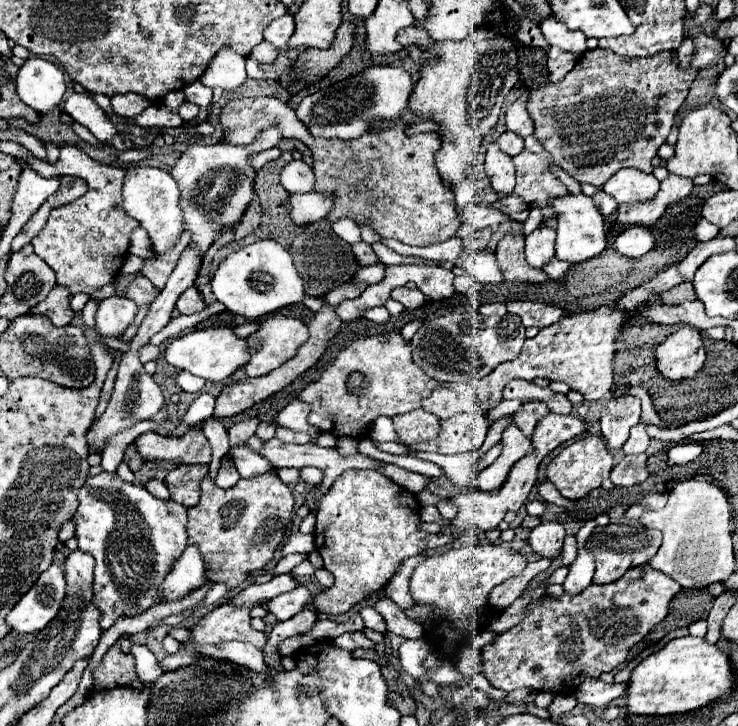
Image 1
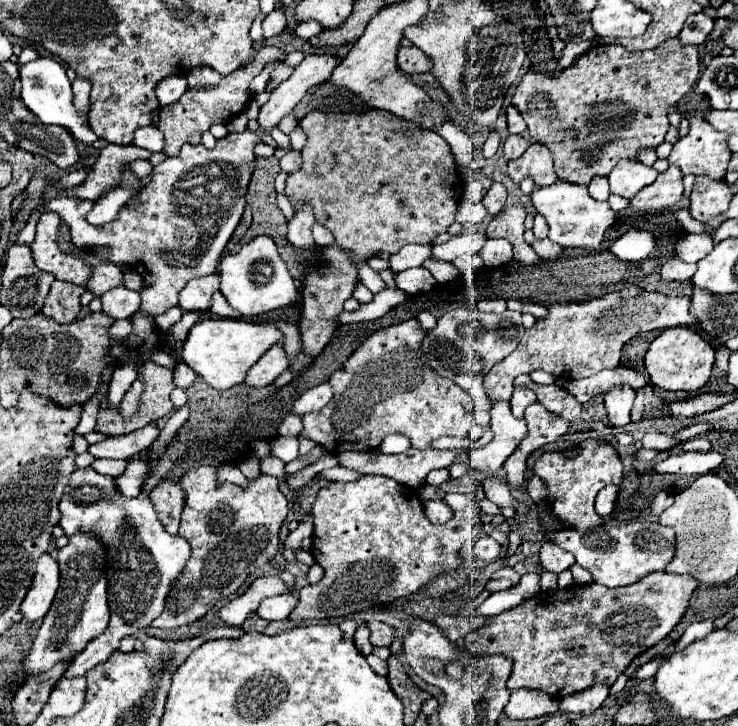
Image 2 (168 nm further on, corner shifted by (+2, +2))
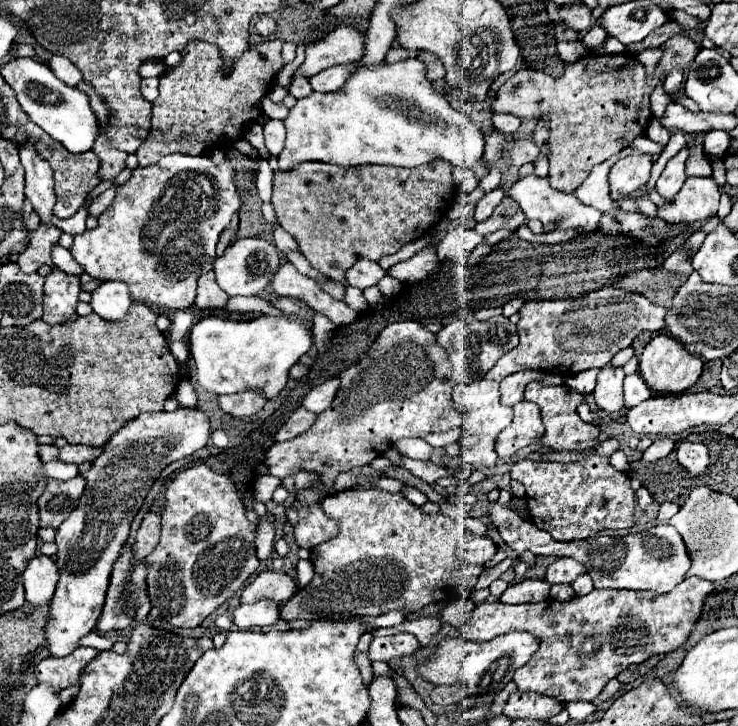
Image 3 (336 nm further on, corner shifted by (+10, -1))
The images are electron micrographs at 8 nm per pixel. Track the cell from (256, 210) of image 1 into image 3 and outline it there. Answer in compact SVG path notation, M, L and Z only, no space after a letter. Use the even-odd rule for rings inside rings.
M234 215L232 217L232 221L230 221L230 225L222 231L222 237L220 237L220 241L218 241L218 255L222 255L224 253L224 249L232 243L232 239L234 239L234 235L236 235L236 231L238 231L238 215Z

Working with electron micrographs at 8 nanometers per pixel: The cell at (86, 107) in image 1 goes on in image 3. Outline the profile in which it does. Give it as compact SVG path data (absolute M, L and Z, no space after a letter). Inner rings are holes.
M52 55L50 59L48 59L48 65L50 65L50 69L54 71L54 75L58 77L58 79L62 79L66 85L70 85L70 87L76 87L80 81L82 81L82 73L78 71L78 67L76 65L72 65L66 57L62 57L62 55Z

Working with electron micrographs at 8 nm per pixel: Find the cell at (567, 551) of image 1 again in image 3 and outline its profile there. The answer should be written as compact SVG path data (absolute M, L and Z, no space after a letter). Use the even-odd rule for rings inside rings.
M582 575L578 581L574 581L574 585L572 585L572 589L576 591L576 595L586 595L586 593L590 593L594 587L592 587L592 579L590 579L590 575Z

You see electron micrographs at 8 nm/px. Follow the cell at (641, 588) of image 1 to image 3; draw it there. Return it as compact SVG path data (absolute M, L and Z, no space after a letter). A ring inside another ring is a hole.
M688 577L680 585L676 585L670 593L650 593L650 591L616 591L616 589L594 589L588 595L574 597L570 601L552 601L546 599L542 603L532 605L506 605L500 601L494 603L480 603L476 605L470 619L460 627L460 635L468 641L490 641L496 635L504 635L508 631L526 631L540 639L540 647L534 653L534 657L518 667L514 671L514 683L518 691L534 691L548 697L554 697L558 701L592 701L598 697L598 693L606 687L610 679L614 679L620 671L624 671L632 663L642 663L652 655L670 653L678 649L686 637L690 635L694 623L698 621L704 597L714 591L714 583L700 579L700 577Z

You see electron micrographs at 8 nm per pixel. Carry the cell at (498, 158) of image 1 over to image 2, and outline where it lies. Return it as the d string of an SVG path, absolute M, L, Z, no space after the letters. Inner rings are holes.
M494 182L492 188L486 192L482 204L490 214L498 214L506 204L506 188L504 188L504 184Z

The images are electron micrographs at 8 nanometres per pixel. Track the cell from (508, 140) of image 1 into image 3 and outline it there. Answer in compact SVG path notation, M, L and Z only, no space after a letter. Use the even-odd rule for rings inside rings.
M516 137L512 141L512 149L508 151L508 159L510 159L510 165L514 167L522 167L524 163L530 163L538 157L540 149L530 141L530 139L524 139L524 137Z

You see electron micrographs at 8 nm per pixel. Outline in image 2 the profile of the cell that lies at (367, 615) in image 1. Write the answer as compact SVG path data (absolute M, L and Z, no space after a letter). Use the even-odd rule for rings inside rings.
M372 620L372 622L368 622L368 628L372 632L372 636L370 636L372 646L390 648L390 644L394 640L394 628L392 626L388 626L384 622L378 622L378 620Z

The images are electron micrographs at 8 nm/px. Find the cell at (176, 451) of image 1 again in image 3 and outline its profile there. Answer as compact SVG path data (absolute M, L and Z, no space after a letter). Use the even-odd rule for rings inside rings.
M66 445L60 449L60 461L66 461L66 463L92 463L96 461L98 455L102 455L102 449L104 447L90 447L90 445Z

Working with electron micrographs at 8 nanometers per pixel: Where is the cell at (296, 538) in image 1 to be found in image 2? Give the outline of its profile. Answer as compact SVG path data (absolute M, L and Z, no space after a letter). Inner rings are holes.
M414 448L392 456L378 454L376 458L370 458L368 454L362 452L350 452L338 456L340 464L346 468L358 470L362 474L388 476L412 488L424 482L428 472L436 468L448 468L450 464L454 464L456 458L458 458L456 450L414 450Z

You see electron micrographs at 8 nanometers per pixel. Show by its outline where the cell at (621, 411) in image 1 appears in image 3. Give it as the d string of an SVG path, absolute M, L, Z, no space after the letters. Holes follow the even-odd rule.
M602 367L598 375L598 383L594 389L596 405L608 413L618 413L624 409L624 397L622 397L622 381L624 371L616 367Z

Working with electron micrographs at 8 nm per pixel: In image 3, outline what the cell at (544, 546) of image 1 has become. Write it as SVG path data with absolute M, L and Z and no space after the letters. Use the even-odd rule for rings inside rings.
M558 557L554 559L546 569L546 581L548 583L572 583L580 573L584 573L584 565L570 559L570 557Z

